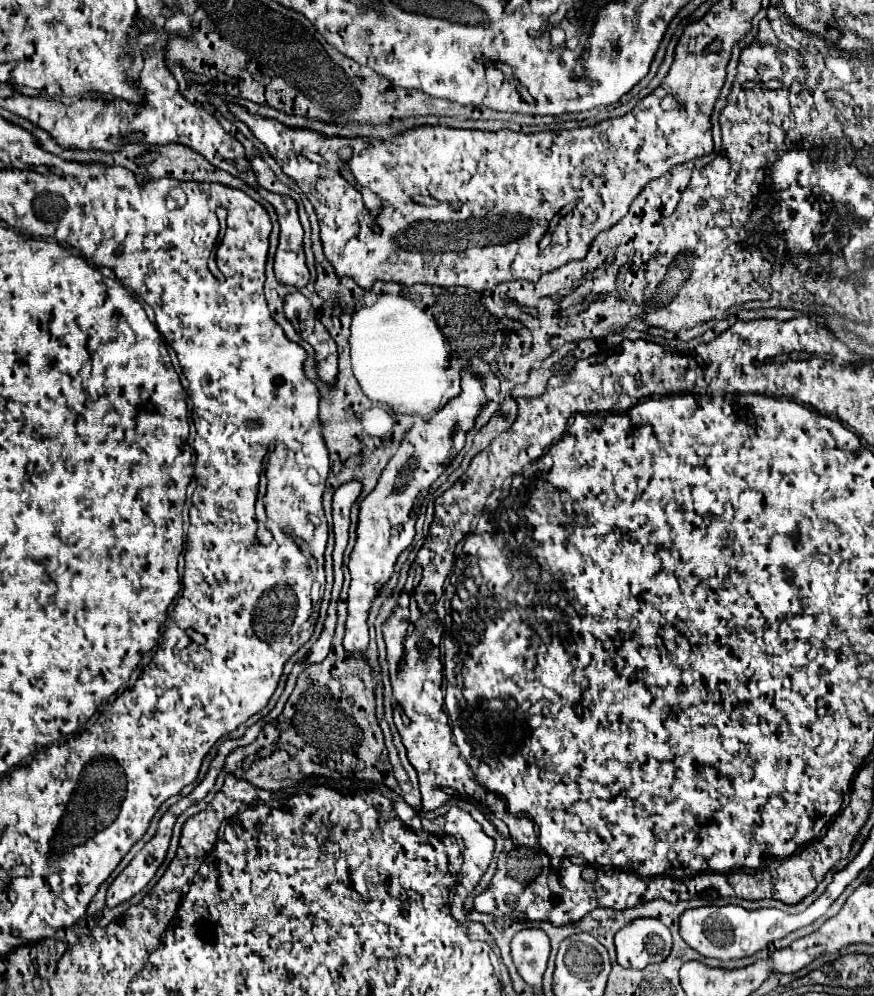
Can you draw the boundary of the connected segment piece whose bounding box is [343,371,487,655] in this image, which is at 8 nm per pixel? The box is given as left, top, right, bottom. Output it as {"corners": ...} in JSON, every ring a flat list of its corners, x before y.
{"corners":[[461,373,461,395,451,399,437,415,429,419,415,417,415,425,403,437,399,451,391,457,385,471,381,473,375,489,361,501,359,509,359,525,357,525,357,543,349,557,349,617,343,645,353,653,363,653,369,643,367,629,367,613,373,597,387,583,393,573,393,565,403,549,407,549,415,537,415,521,421,509,423,497,427,497,431,483,445,471,445,467,453,461,453,457,463,449,465,433,473,427,477,411,485,405,485,393,477,379,477,375]]}

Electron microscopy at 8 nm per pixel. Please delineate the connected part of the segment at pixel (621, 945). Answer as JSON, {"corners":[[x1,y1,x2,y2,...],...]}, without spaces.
{"corners":[[635,919,623,929,615,933,615,947,617,947,617,963,621,967,643,969,649,963,663,961,671,951,671,933,669,929,657,919]]}

